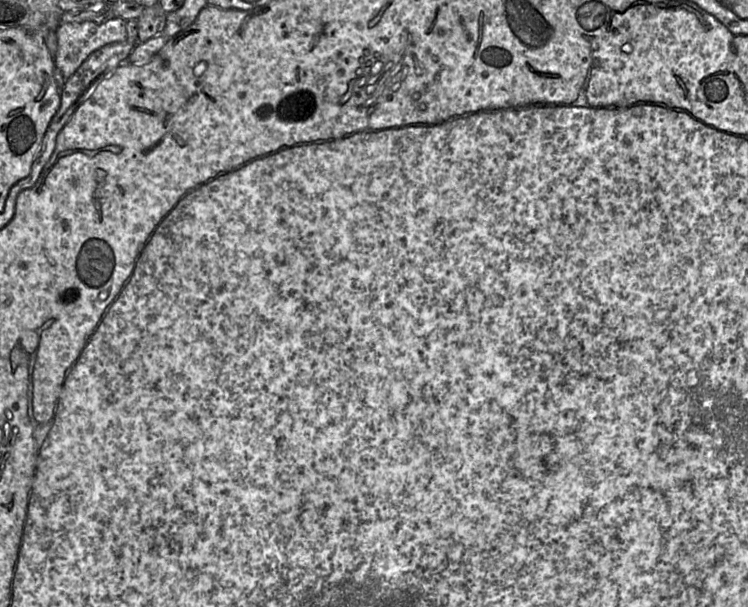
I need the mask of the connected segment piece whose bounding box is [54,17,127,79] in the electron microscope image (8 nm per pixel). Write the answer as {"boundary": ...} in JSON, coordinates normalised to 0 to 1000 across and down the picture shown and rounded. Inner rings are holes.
{"boundary":[[[152,28],[139,36],[80,38],[74,49],[76,115],[91,130],[126,84],[143,72],[168,68],[168,36]]]}

